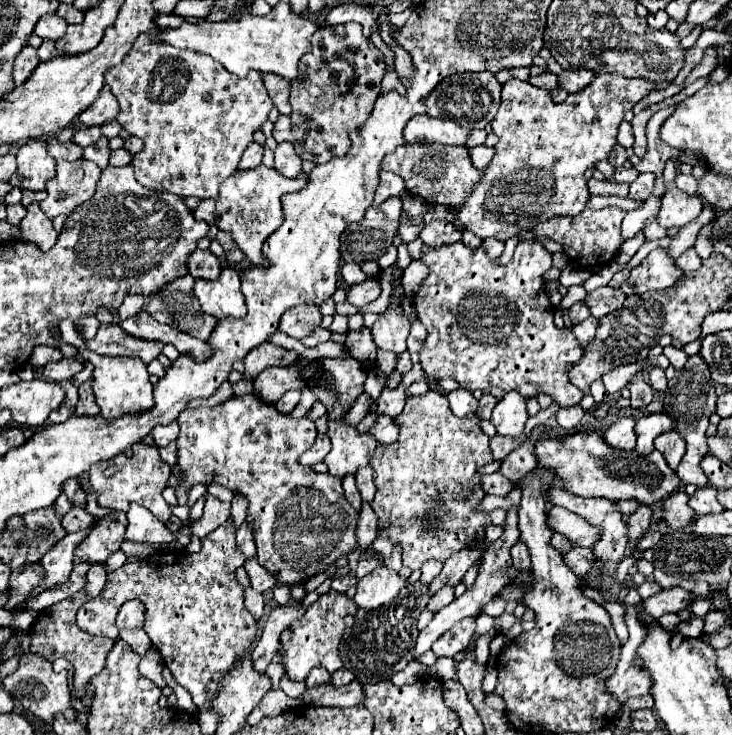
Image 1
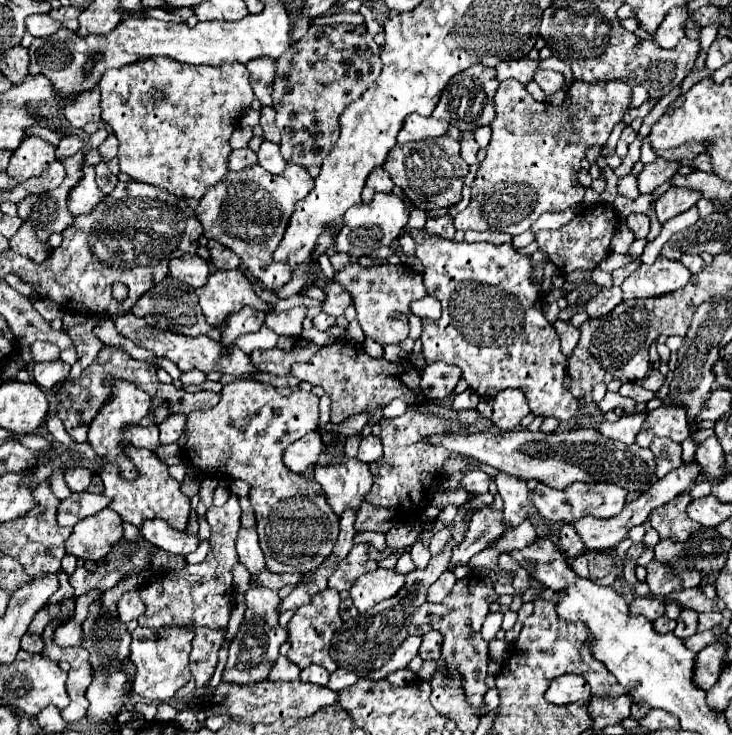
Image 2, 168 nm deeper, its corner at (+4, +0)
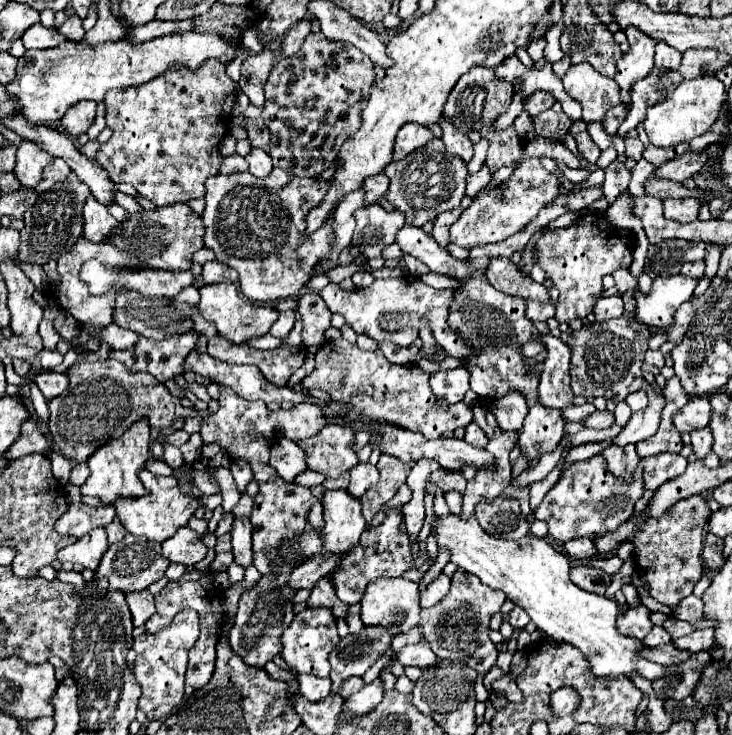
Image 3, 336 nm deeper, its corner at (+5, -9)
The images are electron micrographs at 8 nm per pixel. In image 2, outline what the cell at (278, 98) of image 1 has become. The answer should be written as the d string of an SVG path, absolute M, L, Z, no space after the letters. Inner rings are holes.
M259 57L245 63L249 71L249 83L261 105L271 105L271 79L275 75L275 61L271 57Z

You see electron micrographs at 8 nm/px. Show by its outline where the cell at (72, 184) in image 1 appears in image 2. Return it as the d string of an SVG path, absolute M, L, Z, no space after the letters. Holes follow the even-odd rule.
M85 165L85 175L79 181L79 187L71 191L69 211L73 211L73 215L91 213L103 201L103 197L103 191L95 183L95 169L91 165Z

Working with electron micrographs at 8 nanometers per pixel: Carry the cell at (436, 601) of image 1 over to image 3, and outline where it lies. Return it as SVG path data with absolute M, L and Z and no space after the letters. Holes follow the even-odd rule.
M440 574L440 576L430 584L430 588L426 588L426 590L420 594L420 604L422 604L422 608L430 608L430 606L438 604L438 602L446 596L448 590L450 590L450 578L448 578L446 574Z

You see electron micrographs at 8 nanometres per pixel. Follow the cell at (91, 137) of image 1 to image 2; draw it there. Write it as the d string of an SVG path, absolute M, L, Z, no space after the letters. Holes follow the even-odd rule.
M67 135L65 139L61 139L61 143L57 145L57 161L75 155L77 151L81 151L83 147L83 139L79 139L77 135Z

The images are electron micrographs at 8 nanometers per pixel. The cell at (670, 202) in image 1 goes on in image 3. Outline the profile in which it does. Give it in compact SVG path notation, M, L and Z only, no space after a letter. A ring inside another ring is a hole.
M668 198L664 200L664 216L668 220L676 220L680 224L688 224L694 222L700 210L700 200L696 198L684 198L684 200L674 200Z

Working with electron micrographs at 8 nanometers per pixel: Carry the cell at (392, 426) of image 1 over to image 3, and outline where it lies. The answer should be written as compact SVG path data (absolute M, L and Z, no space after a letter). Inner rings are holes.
M360 462L358 466L354 466L350 470L350 486L348 492L356 498L360 498L370 486L374 486L378 482L378 468L370 462Z

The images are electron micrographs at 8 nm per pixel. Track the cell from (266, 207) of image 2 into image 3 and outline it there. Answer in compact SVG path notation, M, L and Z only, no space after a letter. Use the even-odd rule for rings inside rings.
M274 168L272 174L270 174L268 178L256 178L256 176L252 176L250 172L242 172L242 174L228 174L228 176L218 174L218 176L212 176L212 178L206 180L206 196L204 196L204 200L206 200L206 210L204 210L204 214L202 214L204 230L206 230L206 232L204 232L204 246L210 248L210 250L214 250L218 262L228 264L230 268L238 270L238 274L240 274L238 286L240 286L242 294L244 294L246 298L250 298L252 302L260 302L260 304L272 304L272 302L280 302L280 300L286 300L286 298L296 298L296 296L300 294L298 290L306 284L306 280L308 280L308 276L312 274L316 262L320 260L320 258L316 258L316 256L320 256L320 252L322 252L322 258L324 258L324 256L328 254L328 246L330 246L330 240L332 240L332 228L330 228L330 222L332 222L334 210L332 210L332 214L330 214L328 220L324 222L324 226L322 226L320 230L316 230L312 236L308 236L306 242L300 242L300 238L302 238L302 234L304 234L304 230L306 230L306 222L304 222L304 218L306 218L308 210L314 208L314 206L318 206L318 202L324 198L324 194L326 194L326 186L328 186L328 182L318 182L318 180L314 180L314 178L300 178L300 176L288 174L288 172L282 170L282 168Z

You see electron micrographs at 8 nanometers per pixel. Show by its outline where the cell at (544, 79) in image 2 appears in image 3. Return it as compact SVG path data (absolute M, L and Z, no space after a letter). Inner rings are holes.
M534 92L524 104L526 104L526 110L530 116L538 116L540 112L552 108L554 104L554 96L550 96L550 92Z

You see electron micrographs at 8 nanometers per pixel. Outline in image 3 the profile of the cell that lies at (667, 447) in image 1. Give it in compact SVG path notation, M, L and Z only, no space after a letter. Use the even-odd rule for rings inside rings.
M662 452L658 456L648 456L642 460L644 466L644 484L648 490L656 490L666 480L680 476L686 470L686 458L680 454Z

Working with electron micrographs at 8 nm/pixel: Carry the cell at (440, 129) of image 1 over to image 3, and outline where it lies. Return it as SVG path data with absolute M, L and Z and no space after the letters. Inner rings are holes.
M404 124L394 142L394 160L402 160L406 154L420 146L426 146L434 138L432 130L418 124Z

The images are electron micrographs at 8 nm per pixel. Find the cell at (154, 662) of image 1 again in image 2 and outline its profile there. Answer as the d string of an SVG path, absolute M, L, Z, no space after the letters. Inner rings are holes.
M137 627L133 633L131 643L131 661L135 665L135 681L133 681L133 693L139 697L145 697L155 703L163 703L191 679L189 671L189 653L191 653L191 639L193 629L191 627L163 627L163 629L147 629Z

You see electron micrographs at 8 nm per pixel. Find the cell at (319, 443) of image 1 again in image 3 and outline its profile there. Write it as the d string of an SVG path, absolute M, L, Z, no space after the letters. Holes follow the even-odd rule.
M280 438L274 440L272 452L270 452L270 466L284 478L286 482L292 482L298 474L306 472L306 452L298 448L296 442Z

